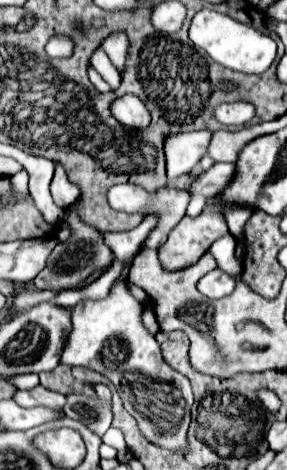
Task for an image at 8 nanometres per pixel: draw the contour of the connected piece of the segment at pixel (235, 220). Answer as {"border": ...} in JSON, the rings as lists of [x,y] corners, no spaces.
{"border":[[[226,203],[226,207],[222,207],[222,211],[224,211],[224,219],[228,223],[230,233],[236,235],[236,239],[240,239],[242,231],[244,231],[244,223],[252,217],[256,207],[232,207]]]}

